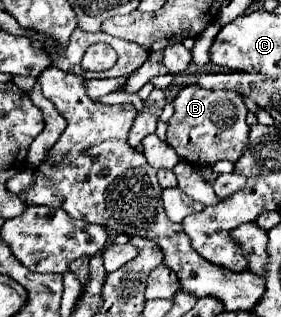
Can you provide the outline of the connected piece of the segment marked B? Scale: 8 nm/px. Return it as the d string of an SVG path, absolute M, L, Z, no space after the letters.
M197 84L183 86L179 94L171 100L175 114L167 122L167 142L175 152L193 166L209 166L217 160L237 160L249 136L249 126L245 122L247 108L243 96L235 90L207 90Z

